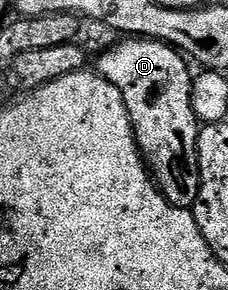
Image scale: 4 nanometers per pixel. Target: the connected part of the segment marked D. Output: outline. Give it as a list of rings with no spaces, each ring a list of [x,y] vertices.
[[[124,38],[121,44],[108,48],[94,65],[95,71],[122,94],[126,102],[126,110],[132,119],[132,128],[136,131],[136,144],[140,147],[140,155],[148,165],[152,179],[160,193],[175,208],[191,209],[200,193],[200,163],[198,162],[198,138],[202,127],[192,109],[192,81],[194,72],[188,69],[189,61],[177,52],[170,44],[161,40],[145,40],[143,38]]]

